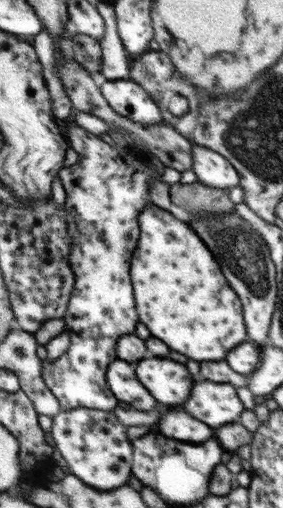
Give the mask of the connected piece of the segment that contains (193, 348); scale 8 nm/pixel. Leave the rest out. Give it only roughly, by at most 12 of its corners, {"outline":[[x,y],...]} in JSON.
{"outline":[[140,216],[142,323],[194,361],[246,339],[242,303],[186,223]]}

